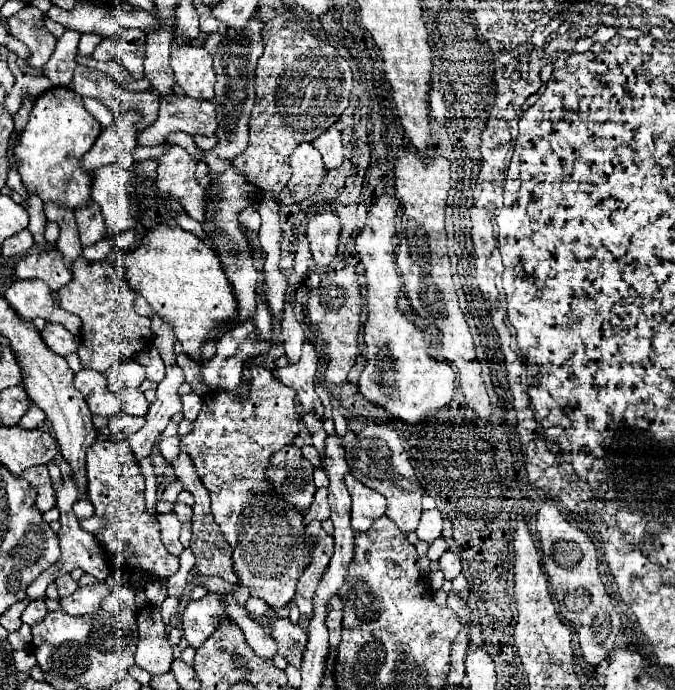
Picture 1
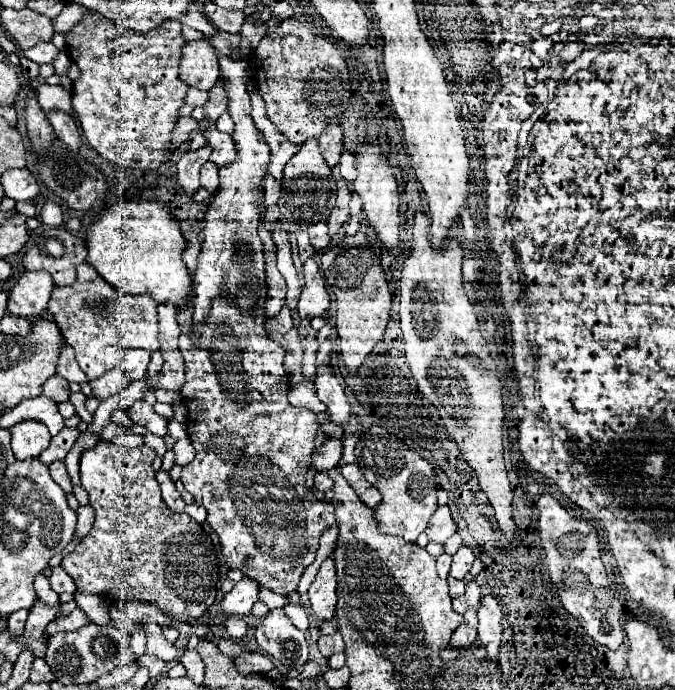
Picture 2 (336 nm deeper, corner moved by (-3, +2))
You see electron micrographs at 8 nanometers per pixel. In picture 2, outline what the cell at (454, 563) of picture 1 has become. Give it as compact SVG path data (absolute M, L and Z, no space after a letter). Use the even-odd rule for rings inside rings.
M463 545L463 547L453 555L451 577L455 577L455 579L465 579L465 575L469 573L473 561L475 561L475 553L473 553L469 547Z

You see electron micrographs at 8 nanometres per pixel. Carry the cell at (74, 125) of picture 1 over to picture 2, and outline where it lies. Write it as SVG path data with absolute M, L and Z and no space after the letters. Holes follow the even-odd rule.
M39 85L37 87L37 99L39 99L39 105L41 109L47 113L51 109L59 109L59 111L65 111L65 113L71 113L71 95L67 89L63 89L61 85Z

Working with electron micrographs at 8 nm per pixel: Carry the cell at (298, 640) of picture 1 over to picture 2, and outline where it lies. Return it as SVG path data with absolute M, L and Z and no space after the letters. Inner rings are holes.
M271 609L255 627L259 649L287 669L301 669L307 661L307 641L283 609Z

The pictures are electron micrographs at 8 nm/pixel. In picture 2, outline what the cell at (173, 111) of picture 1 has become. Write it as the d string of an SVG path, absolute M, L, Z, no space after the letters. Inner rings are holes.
M215 85L209 91L209 101L203 105L203 111L205 111L207 119L211 119L211 121L217 121L217 117L227 111L227 105L225 105L225 89L221 89L221 85Z

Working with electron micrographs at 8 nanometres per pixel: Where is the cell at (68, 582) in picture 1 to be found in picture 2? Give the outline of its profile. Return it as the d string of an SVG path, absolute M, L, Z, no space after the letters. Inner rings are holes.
M53 567L53 575L51 575L51 587L55 593L75 593L77 587L73 583L73 579L63 571L63 567Z

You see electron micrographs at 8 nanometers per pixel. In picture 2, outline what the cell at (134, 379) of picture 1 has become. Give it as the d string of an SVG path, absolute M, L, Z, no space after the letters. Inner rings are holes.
M133 349L133 351L127 351L127 355L123 357L121 361L121 369L127 377L131 377L133 381L135 379L143 379L147 375L147 365L151 361L151 353L149 351L143 351L143 349Z

